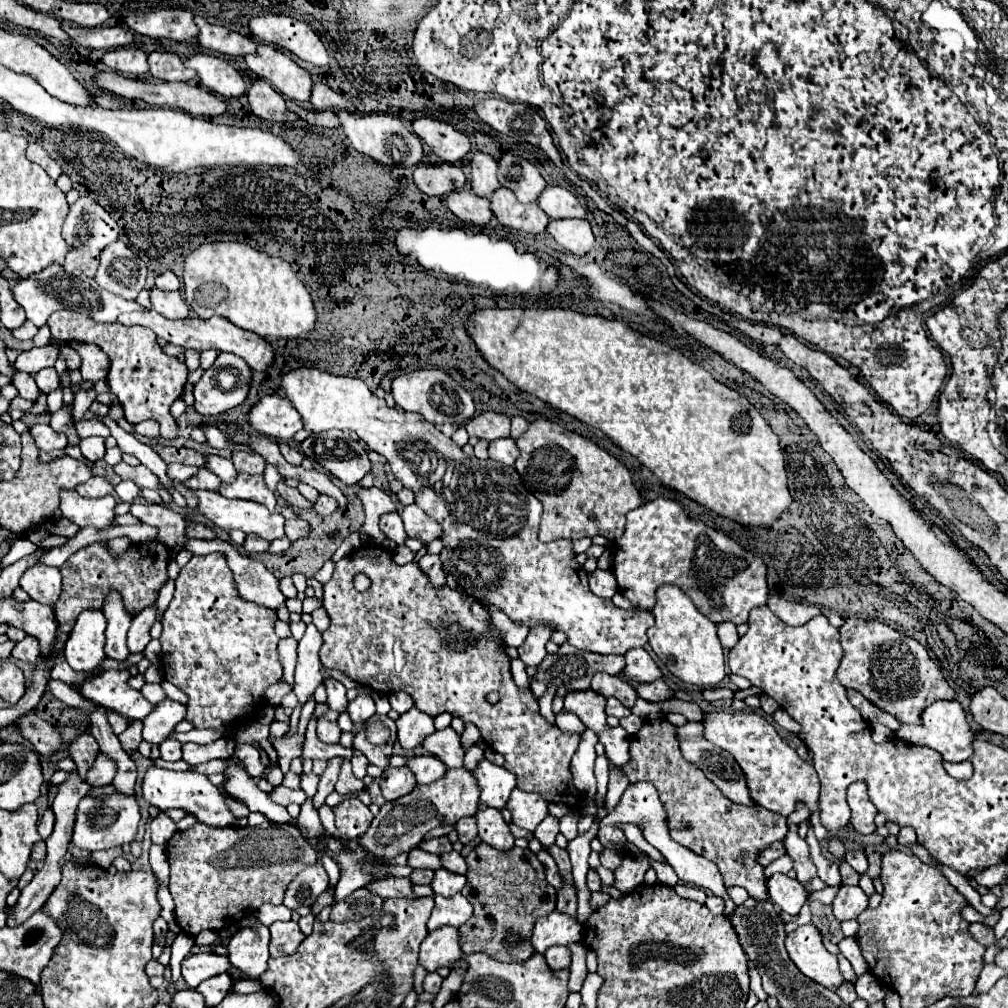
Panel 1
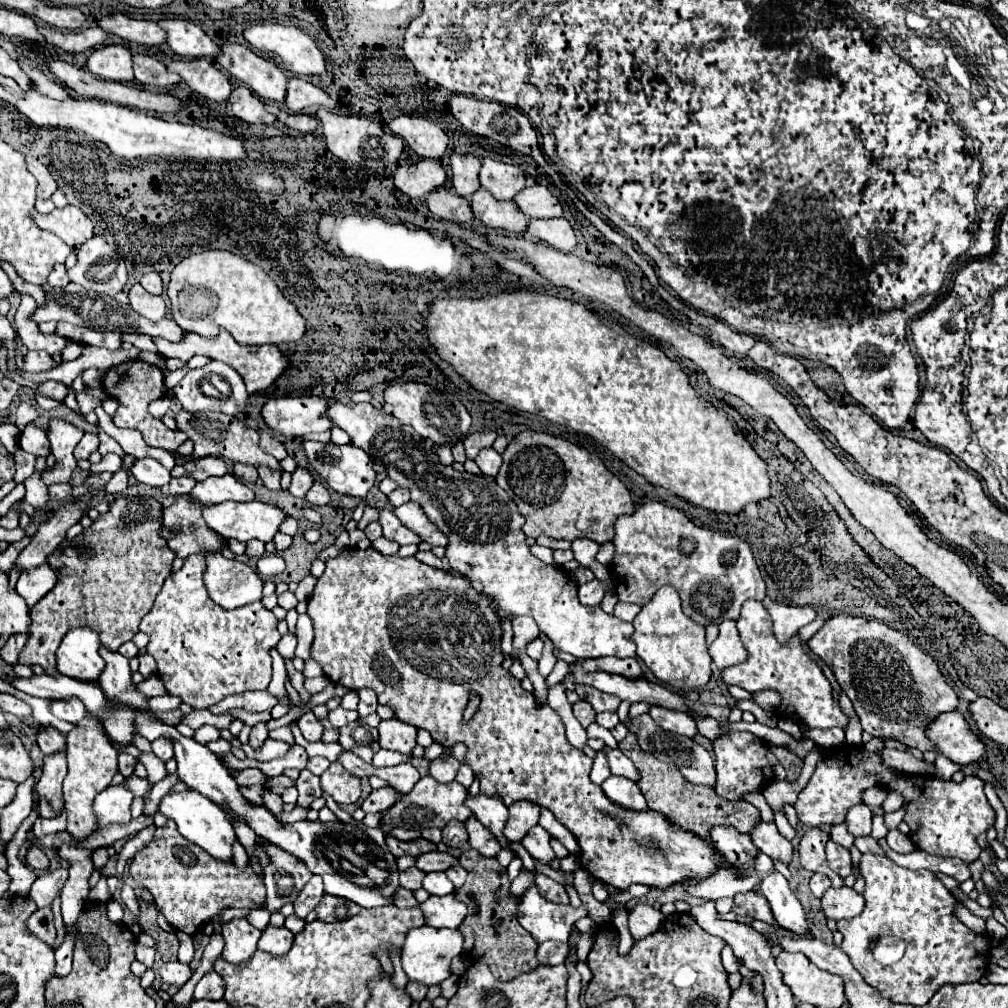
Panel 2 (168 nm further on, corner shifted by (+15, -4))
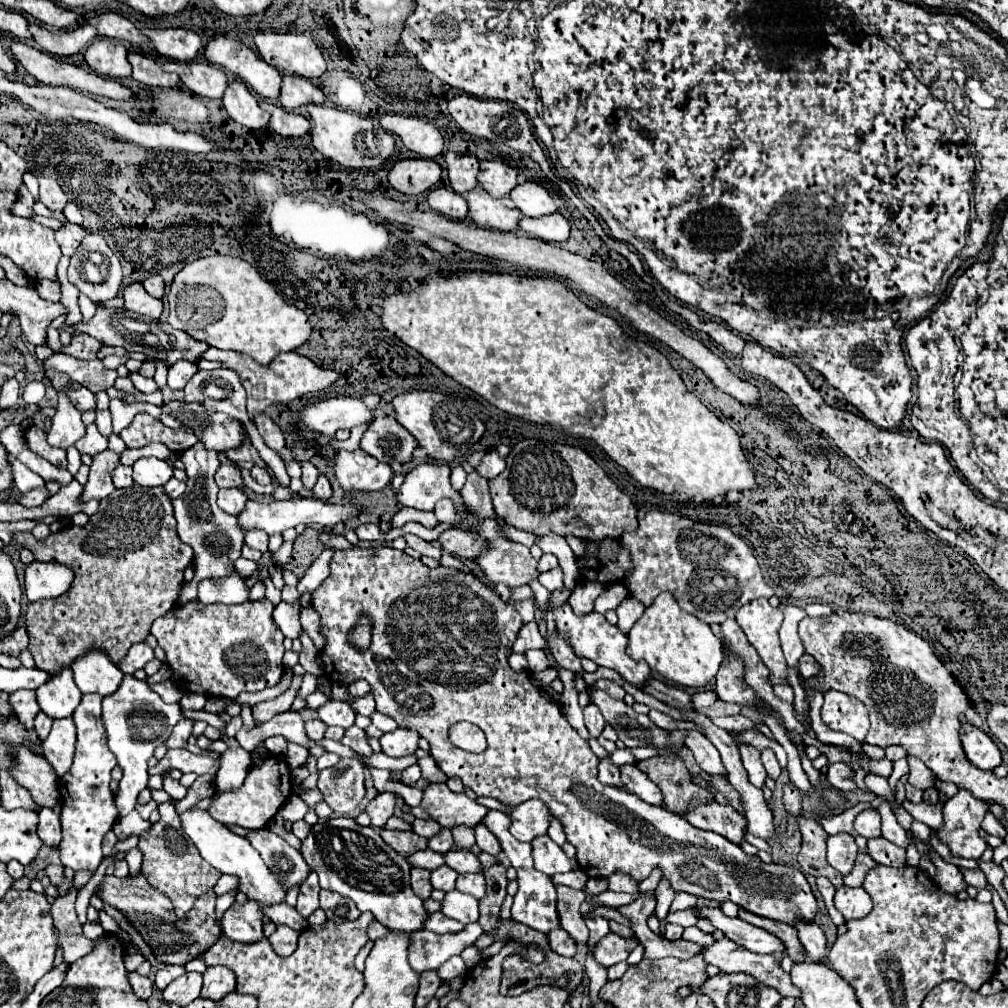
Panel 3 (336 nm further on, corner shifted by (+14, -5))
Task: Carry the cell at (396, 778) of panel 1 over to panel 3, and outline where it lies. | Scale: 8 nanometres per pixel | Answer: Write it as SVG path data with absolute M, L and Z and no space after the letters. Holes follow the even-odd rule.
M380 792L374 800L370 800L366 804L366 812L372 818L374 828L382 828L386 824L386 820L394 814L394 802L396 802L396 794Z

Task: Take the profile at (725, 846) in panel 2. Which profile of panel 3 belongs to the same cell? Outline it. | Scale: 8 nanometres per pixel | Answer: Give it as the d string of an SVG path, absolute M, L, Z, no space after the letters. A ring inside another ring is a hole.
M716 800L696 802L696 804L690 802L684 818L692 826L696 826L700 830L712 830L712 832L728 838L734 844L740 844L744 840L746 818L728 804L718 804Z

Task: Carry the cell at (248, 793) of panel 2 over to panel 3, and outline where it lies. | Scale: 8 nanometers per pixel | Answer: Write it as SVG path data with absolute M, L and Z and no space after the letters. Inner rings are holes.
M252 752L252 768L240 788L234 790L216 790L212 798L212 806L208 808L210 816L222 824L236 824L242 828L266 828L270 820L276 816L278 808L284 804L284 800L292 794L290 784L290 768L284 758L266 756L264 760L254 758L256 752Z

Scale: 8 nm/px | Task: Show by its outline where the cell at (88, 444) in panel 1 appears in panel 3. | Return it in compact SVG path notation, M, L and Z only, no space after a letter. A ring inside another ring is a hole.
M90 424L90 426L86 428L84 438L80 438L74 446L78 448L78 452L80 452L80 454L96 456L98 452L106 450L106 446L108 446L108 438L104 438L104 436L98 432L96 424Z

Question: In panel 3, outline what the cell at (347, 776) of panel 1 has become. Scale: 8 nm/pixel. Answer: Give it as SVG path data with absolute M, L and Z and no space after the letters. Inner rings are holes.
M344 758L338 762L338 766L322 770L316 786L322 792L324 802L332 808L336 816L348 816L358 808L364 798L364 766L356 758Z

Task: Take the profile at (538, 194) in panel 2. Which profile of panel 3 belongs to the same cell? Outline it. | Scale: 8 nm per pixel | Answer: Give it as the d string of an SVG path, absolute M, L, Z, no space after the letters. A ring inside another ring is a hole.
M524 182L518 184L512 192L510 198L514 200L516 208L524 214L524 216L544 216L544 214L554 214L556 212L556 204L550 198L550 194L536 182Z

